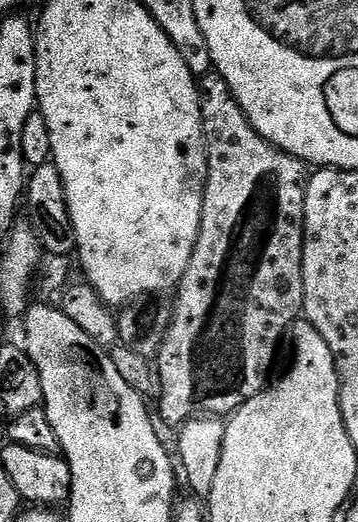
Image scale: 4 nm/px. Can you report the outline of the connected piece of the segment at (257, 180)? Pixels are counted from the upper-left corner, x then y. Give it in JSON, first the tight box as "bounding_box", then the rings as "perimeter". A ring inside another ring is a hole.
{"bounding_box":[157,73,309,425],"perimeter":[[[217,73],[202,76],[198,80],[199,104],[203,118],[203,136],[207,146],[207,188],[203,194],[203,220],[199,230],[199,240],[193,249],[193,257],[187,266],[183,280],[179,282],[177,296],[179,304],[173,307],[171,326],[165,332],[165,338],[157,352],[157,366],[161,377],[161,393],[157,400],[158,418],[167,423],[182,425],[199,416],[227,417],[245,401],[254,395],[260,395],[272,378],[271,366],[275,363],[275,354],[279,351],[279,342],[288,338],[289,332],[297,320],[303,315],[303,218],[305,217],[305,193],[309,178],[308,164],[302,163],[297,157],[277,149],[245,117],[241,105],[233,97],[225,77]]]}

